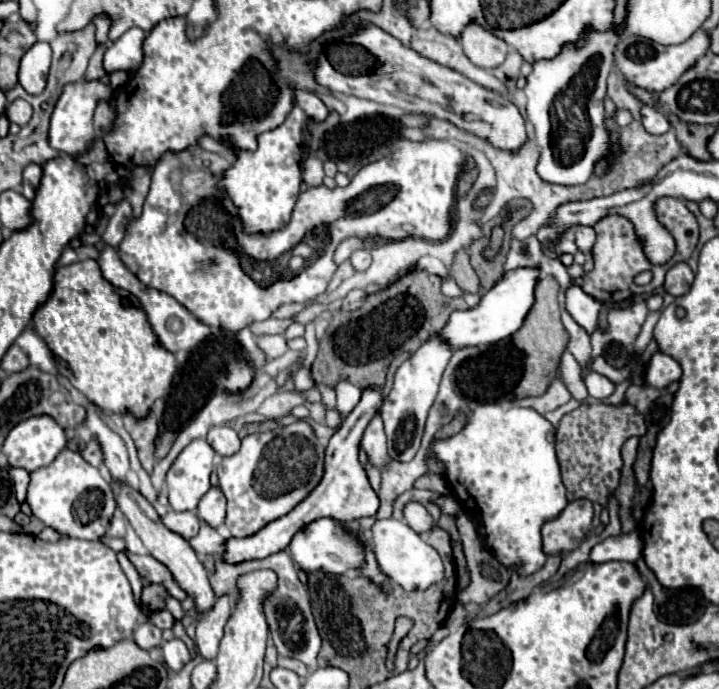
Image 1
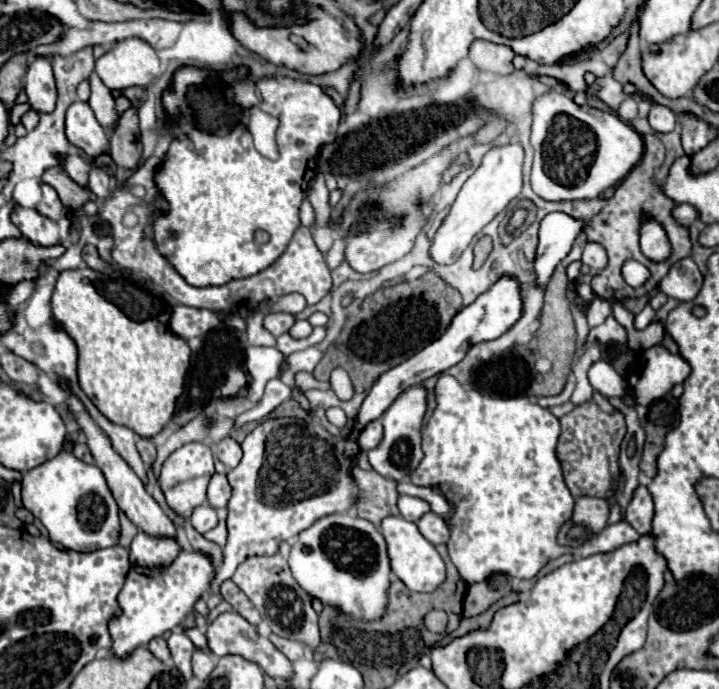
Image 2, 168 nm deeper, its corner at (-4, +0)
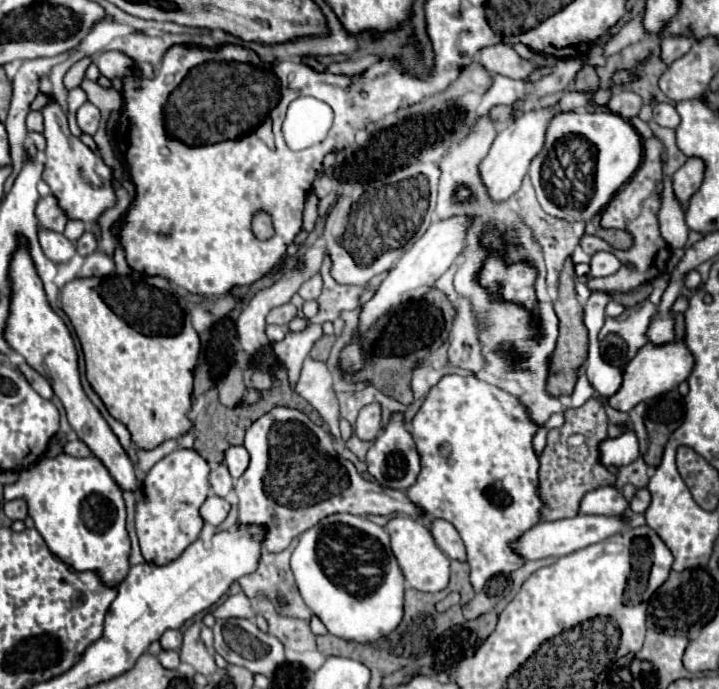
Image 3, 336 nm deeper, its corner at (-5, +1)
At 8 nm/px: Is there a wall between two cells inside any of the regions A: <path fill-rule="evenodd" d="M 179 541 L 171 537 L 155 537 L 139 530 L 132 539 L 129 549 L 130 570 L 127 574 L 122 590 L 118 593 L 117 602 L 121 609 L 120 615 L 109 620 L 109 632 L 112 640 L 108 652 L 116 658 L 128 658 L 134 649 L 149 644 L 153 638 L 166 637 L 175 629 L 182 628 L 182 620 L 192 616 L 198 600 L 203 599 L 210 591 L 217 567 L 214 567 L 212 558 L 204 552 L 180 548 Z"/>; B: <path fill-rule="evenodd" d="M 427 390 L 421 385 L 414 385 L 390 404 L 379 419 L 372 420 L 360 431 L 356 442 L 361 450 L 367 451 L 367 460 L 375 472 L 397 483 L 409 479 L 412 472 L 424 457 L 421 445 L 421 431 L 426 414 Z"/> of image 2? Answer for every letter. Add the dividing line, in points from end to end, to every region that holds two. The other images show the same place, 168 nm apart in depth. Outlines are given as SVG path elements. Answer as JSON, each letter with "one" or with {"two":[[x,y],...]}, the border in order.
{"A":{"two":[[183,549],[165,567],[131,565]]},"B":{"two":[[380,418],[382,425],[381,440],[375,447],[367,451]]}}

